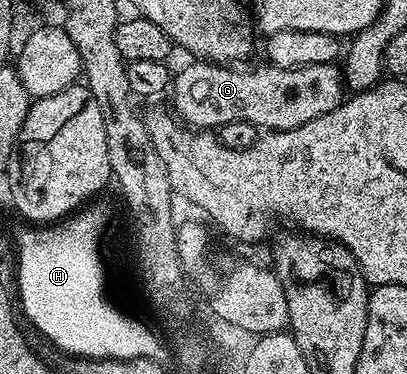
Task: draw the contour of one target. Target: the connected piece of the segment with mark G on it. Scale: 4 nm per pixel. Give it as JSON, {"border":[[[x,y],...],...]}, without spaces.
{"border":[[[201,59],[189,63],[173,78],[172,112],[183,125],[199,131],[214,131],[233,121],[247,121],[259,131],[288,131],[336,111],[344,100],[344,73],[337,64],[277,69],[269,63],[215,63]]]}

